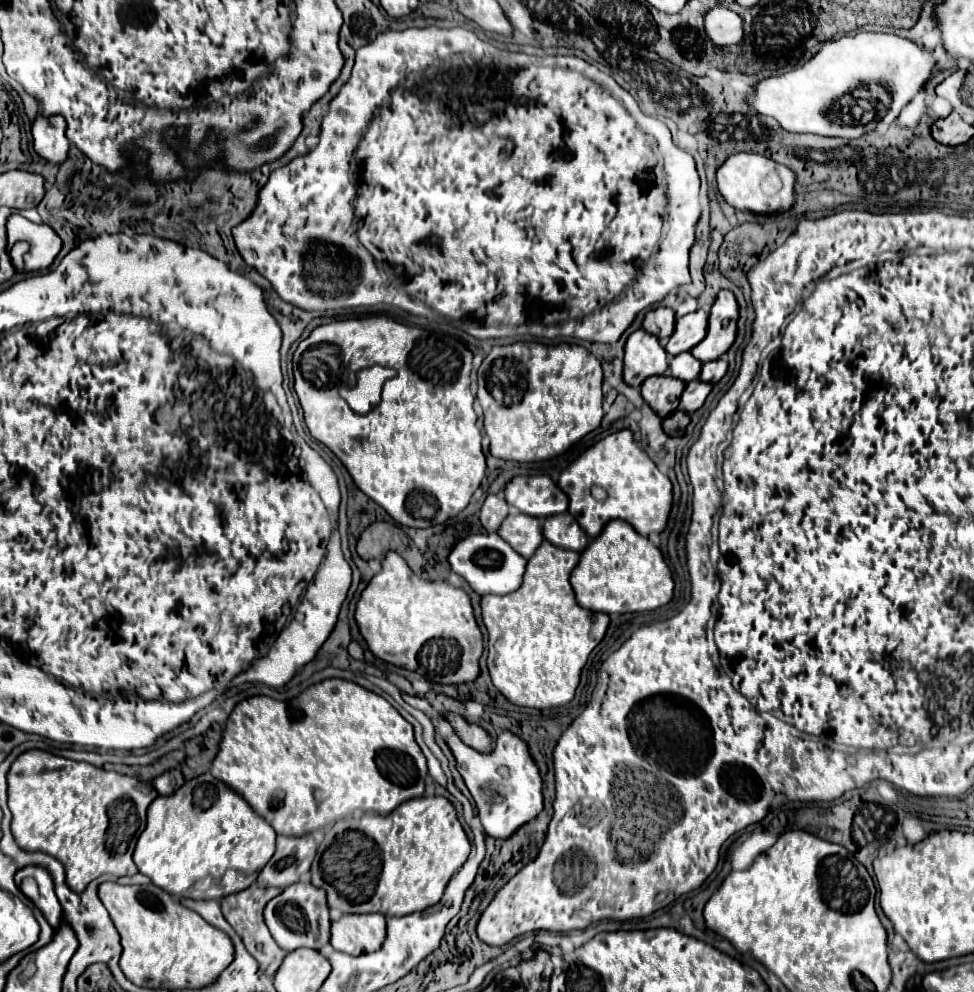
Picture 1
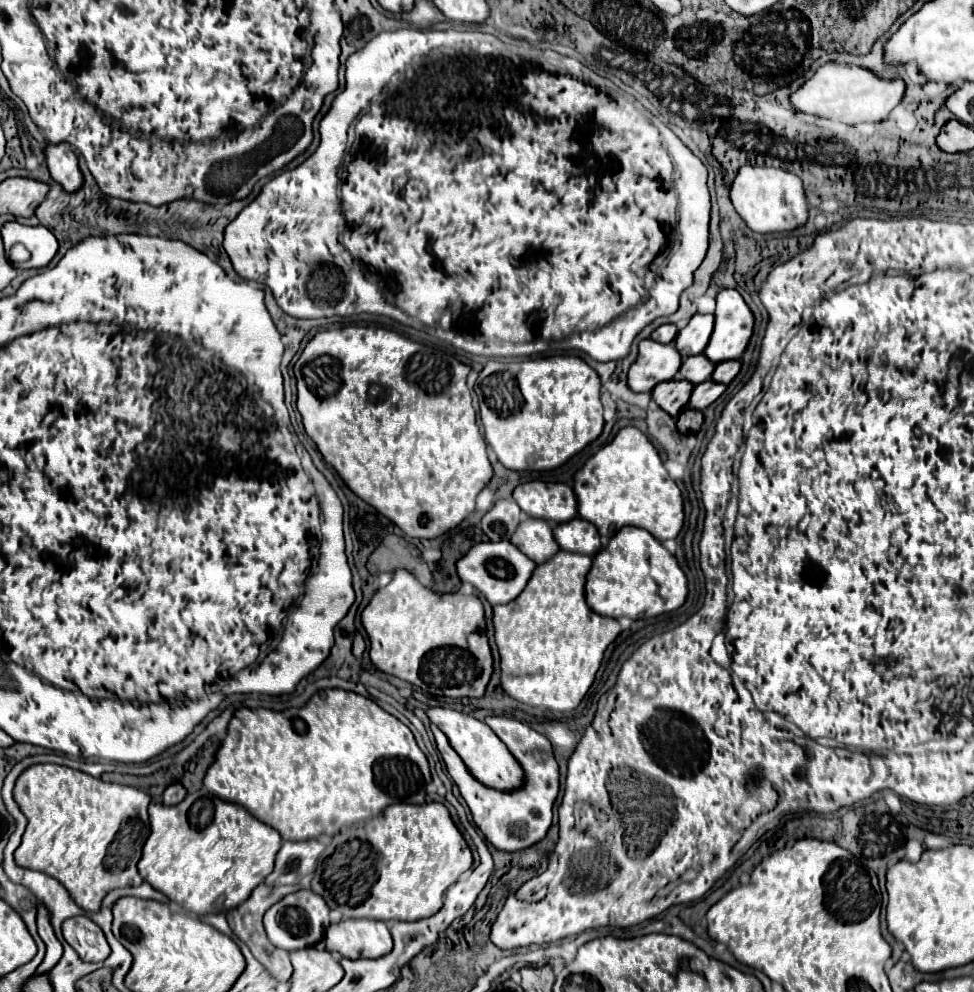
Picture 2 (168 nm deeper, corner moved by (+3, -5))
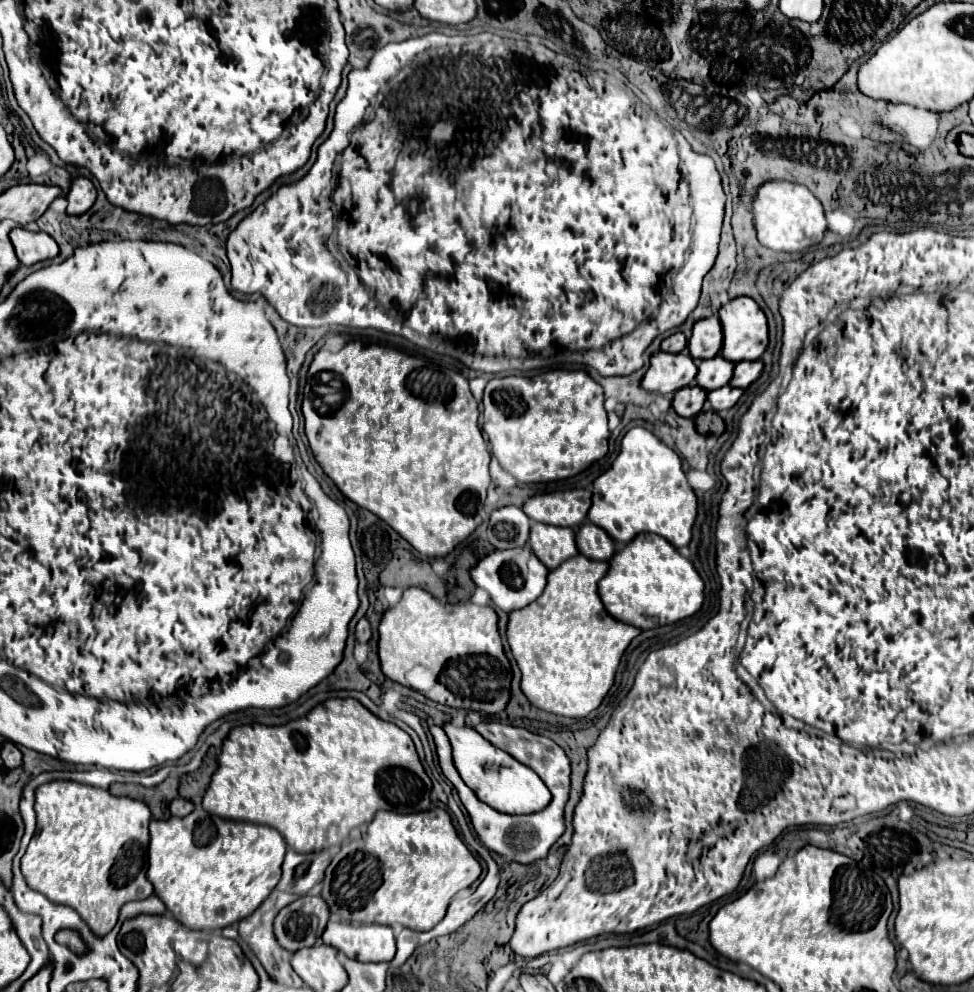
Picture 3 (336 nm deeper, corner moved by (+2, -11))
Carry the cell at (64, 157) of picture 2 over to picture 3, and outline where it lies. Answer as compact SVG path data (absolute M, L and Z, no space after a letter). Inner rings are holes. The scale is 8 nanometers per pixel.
M76 178L72 182L72 188L68 192L68 214L80 216L86 210L90 210L90 206L96 202L96 188L90 180L86 178Z

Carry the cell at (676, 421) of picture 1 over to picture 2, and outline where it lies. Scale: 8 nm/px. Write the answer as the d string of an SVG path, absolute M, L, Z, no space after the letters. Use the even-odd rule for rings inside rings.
M687 408L683 410L679 416L677 416L677 430L683 434L683 436L689 436L689 434L695 434L703 424L703 414L699 410L693 410L693 408Z

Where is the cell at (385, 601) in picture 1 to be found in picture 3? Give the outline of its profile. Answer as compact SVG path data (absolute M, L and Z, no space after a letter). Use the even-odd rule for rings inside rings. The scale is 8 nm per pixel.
M408 588L402 600L384 614L378 630L378 656L384 676L390 680L452 708L484 714L506 710L512 672L498 632L498 614L492 606L440 604L422 588Z

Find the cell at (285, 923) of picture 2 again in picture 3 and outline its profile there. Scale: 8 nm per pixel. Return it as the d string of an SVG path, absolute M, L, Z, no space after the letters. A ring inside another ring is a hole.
M300 896L274 920L274 934L282 948L298 952L306 946L314 946L328 924L328 904L322 896Z

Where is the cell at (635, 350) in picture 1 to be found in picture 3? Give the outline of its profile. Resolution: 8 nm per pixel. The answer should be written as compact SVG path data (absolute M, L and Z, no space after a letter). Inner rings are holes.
M654 352L650 358L650 368L642 378L642 388L648 392L668 394L684 386L690 386L696 374L698 366L688 352Z

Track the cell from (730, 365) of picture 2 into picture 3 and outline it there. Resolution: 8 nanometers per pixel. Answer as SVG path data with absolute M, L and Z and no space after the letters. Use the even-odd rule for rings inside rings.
M754 360L754 362L738 362L736 364L736 370L734 370L734 376L730 380L730 386L736 386L736 388L748 388L752 382L756 382L762 374L762 360Z

